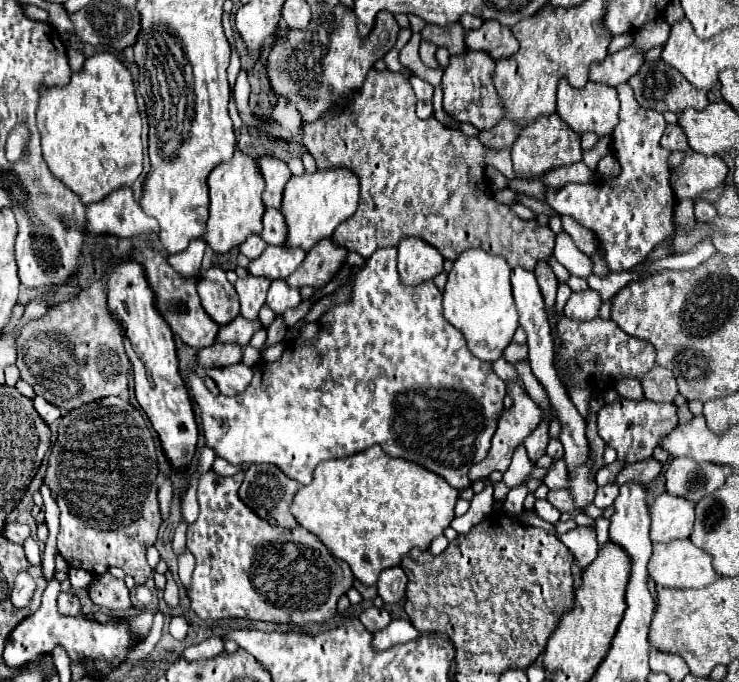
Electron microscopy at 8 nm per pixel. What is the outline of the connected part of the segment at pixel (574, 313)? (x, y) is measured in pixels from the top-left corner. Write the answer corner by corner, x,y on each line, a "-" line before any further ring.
586,289
572,293
572,297
564,307
564,315
576,321
590,321
598,317
600,307
602,307
602,299
598,297
598,293
594,289

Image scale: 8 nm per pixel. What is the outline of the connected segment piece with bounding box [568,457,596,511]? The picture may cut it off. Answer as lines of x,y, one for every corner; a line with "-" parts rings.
592,457
586,463
586,467
578,467
576,471
570,471
572,483
568,489
572,491
578,511
582,511
594,499
594,493
596,493
596,483
592,483
592,479
590,479
590,467
592,467

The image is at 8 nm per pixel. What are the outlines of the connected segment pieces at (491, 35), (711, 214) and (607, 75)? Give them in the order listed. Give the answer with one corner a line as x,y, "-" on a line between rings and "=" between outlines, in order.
484,21
480,29
466,33
466,45
472,51
488,51
494,59
514,55
518,51
518,41
510,27
502,27
498,21
=
704,199
696,201
694,215
696,215
696,219
698,219
698,221
712,221
714,217
718,217
718,213
714,211
714,203
710,203
710,201
704,201
=
630,45
616,53
610,53
602,63
594,63
594,67
590,67
590,79
616,87
620,83
626,83
630,75
636,75
642,63
644,53

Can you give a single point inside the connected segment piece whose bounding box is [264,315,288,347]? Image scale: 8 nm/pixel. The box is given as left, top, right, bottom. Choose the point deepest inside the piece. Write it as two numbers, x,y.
276,332

